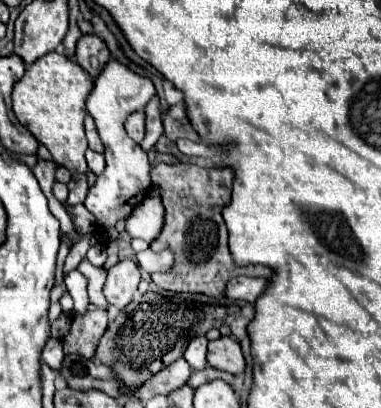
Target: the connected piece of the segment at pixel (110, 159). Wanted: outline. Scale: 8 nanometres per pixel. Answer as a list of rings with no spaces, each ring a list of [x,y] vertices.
[[[111,59],[105,67],[103,73],[95,79],[93,91],[87,97],[87,111],[93,117],[99,137],[105,145],[105,161],[107,167],[105,171],[97,177],[95,185],[89,189],[89,195],[85,199],[85,207],[95,215],[97,229],[103,233],[111,231],[117,221],[127,219],[131,211],[147,197],[151,189],[151,179],[149,179],[149,159],[147,153],[139,147],[139,143],[131,141],[125,133],[125,123],[129,113],[145,109],[147,101],[153,97],[155,89],[153,83],[147,77],[135,75],[131,69],[121,65],[117,59]]]

